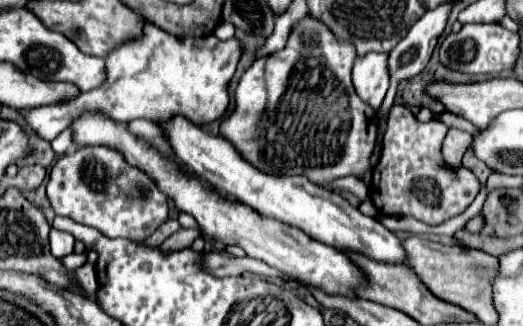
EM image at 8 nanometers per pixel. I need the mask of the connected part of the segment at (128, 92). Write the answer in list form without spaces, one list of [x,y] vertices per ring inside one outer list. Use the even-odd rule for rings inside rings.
[[[143,18],[143,34],[127,40],[127,44],[119,44],[107,54],[105,80],[101,86],[67,104],[31,108],[21,112],[21,116],[27,126],[47,142],[59,136],[67,124],[71,124],[71,116],[79,116],[83,110],[107,112],[107,116],[115,116],[117,120],[151,120],[151,116],[163,116],[167,120],[167,116],[179,112],[179,116],[187,116],[187,120],[201,126],[227,112],[227,84],[243,52],[245,44],[235,36],[229,40],[219,40],[213,34],[201,38],[175,38]]]

